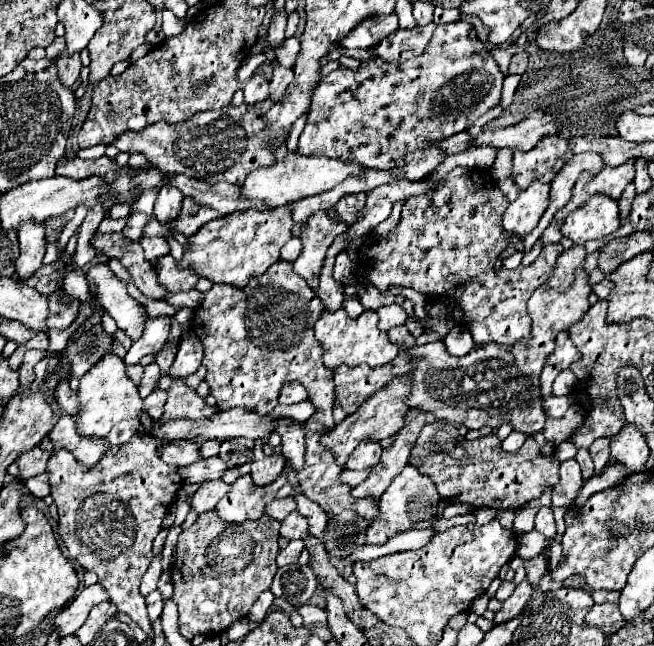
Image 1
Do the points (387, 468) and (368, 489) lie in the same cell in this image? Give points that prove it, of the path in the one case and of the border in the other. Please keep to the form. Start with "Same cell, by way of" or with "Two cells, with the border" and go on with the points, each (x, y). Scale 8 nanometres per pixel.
Same cell, by way of (382, 483)

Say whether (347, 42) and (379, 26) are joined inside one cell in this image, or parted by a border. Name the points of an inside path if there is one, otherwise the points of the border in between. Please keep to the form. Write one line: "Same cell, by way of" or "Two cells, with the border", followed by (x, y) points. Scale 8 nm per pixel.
Same cell, by way of (373, 41)

